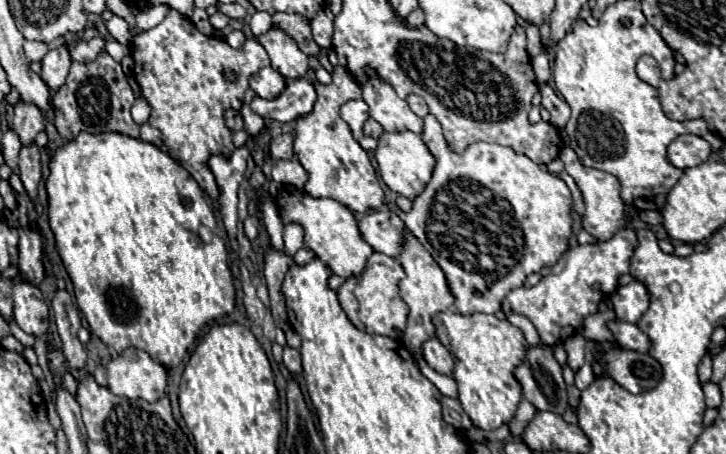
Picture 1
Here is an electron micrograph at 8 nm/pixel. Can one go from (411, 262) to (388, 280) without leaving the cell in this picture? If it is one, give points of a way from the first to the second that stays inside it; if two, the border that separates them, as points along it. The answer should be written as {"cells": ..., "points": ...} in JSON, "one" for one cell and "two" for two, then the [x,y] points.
{"cells":"two","points":[[397,258],[405,272],[405,278],[399,283],[399,293],[402,300],[409,306],[407,326],[404,333]]}

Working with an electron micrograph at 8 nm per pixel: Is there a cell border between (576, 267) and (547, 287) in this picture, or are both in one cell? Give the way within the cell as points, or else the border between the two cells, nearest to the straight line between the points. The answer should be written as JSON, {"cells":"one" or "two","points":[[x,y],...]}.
{"cells":"one","points":[[561,281]]}

